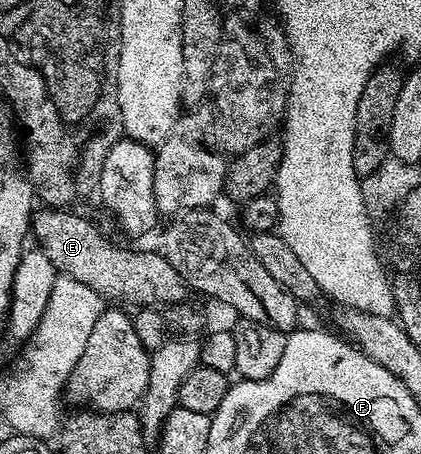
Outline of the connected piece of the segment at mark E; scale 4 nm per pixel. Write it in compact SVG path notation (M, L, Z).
M46 206L40 209L40 212L38 209L34 213L29 228L33 233L33 240L35 236L36 242L39 243L36 244L38 251L43 252L45 258L49 258L49 262L53 262L56 273L89 286L89 290L97 290L97 294L107 302L135 304L134 306L162 306L181 304L188 299L189 289L183 275L163 257L162 251L134 252L131 248L118 248L117 245L101 236L85 217L78 216L75 210L56 210Z

